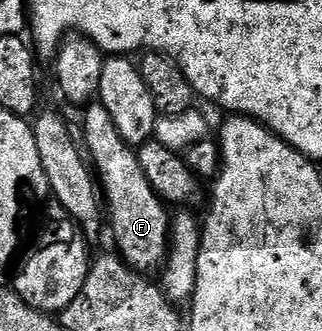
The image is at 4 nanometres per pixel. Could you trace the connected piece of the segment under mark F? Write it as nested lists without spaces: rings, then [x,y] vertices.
[[[97,103],[96,117],[88,128],[82,144],[94,165],[95,175],[106,197],[106,208],[112,211],[112,232],[116,235],[119,255],[124,263],[141,274],[152,274],[167,261],[170,247],[170,212],[165,201],[150,186],[133,145],[127,144],[110,118],[110,110]]]

